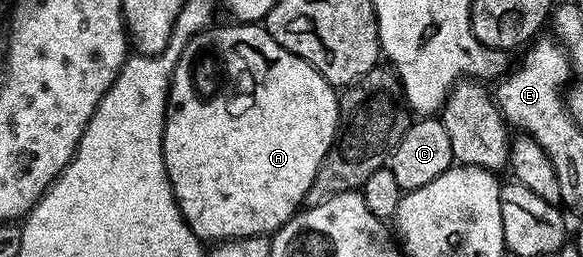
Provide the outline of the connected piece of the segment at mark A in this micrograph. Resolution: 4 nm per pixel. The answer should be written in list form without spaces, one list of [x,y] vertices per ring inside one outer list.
[[[240,22],[238,25],[227,25],[227,35],[215,35],[215,43],[219,43],[219,51],[223,51],[223,59],[227,59],[227,75],[231,75],[231,83],[227,88],[210,97],[204,97],[200,92],[191,89],[191,79],[187,79],[187,53],[181,53],[181,57],[175,66],[175,72],[171,78],[171,87],[167,90],[167,120],[165,121],[165,133],[163,134],[163,156],[165,157],[165,169],[171,182],[171,188],[175,194],[175,203],[181,209],[184,221],[193,229],[198,239],[204,241],[222,241],[224,239],[240,239],[241,237],[253,237],[254,235],[270,236],[278,231],[285,221],[295,216],[295,212],[304,206],[309,189],[317,177],[317,169],[329,153],[331,142],[335,140],[335,130],[339,127],[339,95],[336,88],[331,86],[313,65],[309,65],[301,57],[289,53],[268,33],[263,25]]]

